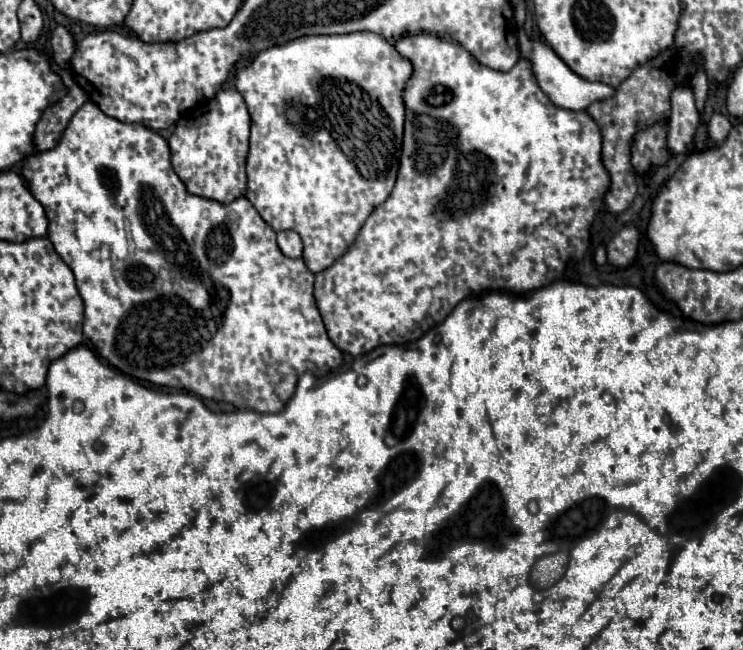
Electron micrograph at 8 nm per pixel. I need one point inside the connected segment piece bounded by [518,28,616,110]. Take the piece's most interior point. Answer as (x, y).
(558, 82)

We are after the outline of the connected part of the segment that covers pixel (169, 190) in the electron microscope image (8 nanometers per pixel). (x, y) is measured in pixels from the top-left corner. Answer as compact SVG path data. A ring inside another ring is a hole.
M86 102L68 122L66 130L62 132L58 144L50 152L40 152L28 156L22 168L22 176L34 194L34 198L44 206L48 216L48 238L54 244L58 256L70 266L76 276L78 292L84 300L84 336L96 346L96 352L106 358L114 368L120 372L146 380L156 386L168 386L186 390L200 398L228 402L240 410L256 410L256 412L280 412L284 404L292 398L296 382L302 374L320 376L320 372L330 372L332 368L342 366L342 352L332 344L322 324L312 288L314 288L314 274L306 268L304 260L288 258L280 252L276 244L276 232L262 220L256 208L246 198L236 198L228 206L220 206L214 200L206 200L200 196L192 196L186 192L186 186L176 176L170 164L170 148L168 142L148 130L142 124L124 124L116 118L110 118L100 112L94 102ZM240 218L240 242L236 238ZM176 278L188 278L200 286L196 290L184 290L176 286Z

